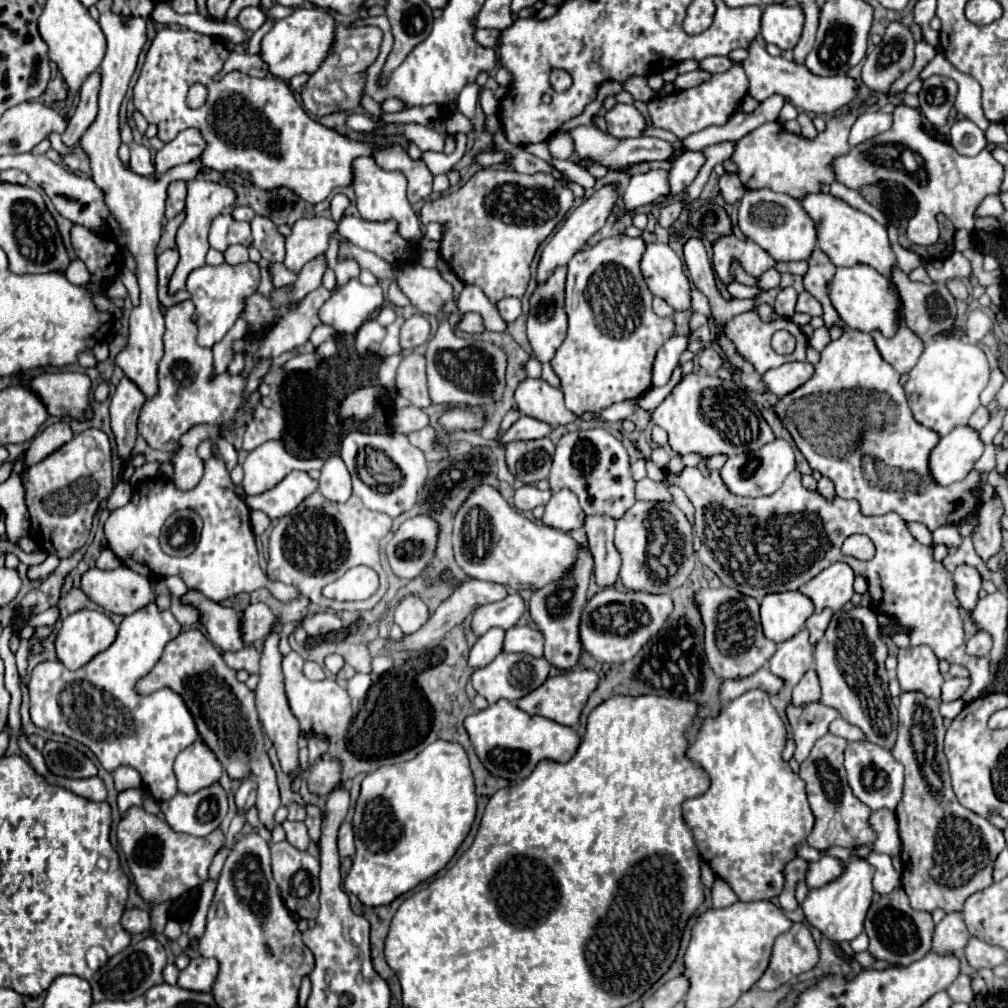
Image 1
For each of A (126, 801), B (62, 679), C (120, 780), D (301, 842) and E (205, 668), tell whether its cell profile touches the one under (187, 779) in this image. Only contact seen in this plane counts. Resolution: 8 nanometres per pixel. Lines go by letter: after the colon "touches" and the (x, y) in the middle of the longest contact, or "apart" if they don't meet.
A: apart
B: touches (175, 760)
C: apart
D: apart
E: touches (213, 753)

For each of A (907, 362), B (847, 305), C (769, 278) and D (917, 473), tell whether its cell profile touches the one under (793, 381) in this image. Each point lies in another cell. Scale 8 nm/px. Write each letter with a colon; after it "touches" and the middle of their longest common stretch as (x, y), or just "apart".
A: apart
B: apart
C: apart
D: touches (800, 385)

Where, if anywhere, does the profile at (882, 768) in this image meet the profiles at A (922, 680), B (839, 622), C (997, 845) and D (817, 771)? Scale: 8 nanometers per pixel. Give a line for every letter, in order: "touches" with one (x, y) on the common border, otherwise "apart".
A: apart
B: touches (877, 744)
C: touches (903, 777)
D: touches (847, 782)

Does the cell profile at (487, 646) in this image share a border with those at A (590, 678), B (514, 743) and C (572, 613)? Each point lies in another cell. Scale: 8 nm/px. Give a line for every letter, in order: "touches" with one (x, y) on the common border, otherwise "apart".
A: apart
B: apart
C: apart

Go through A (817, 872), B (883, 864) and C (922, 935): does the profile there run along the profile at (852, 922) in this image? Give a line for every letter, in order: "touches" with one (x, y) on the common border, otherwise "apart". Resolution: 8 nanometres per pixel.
A: touches (831, 880)
B: touches (873, 874)
C: touches (865, 916)

